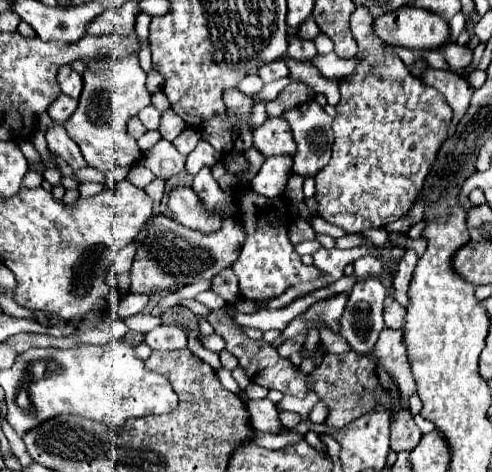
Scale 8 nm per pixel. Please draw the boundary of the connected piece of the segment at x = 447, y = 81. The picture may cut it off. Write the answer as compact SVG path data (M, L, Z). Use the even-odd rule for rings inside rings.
M428 68L424 72L422 82L436 88L436 90L440 90L444 94L444 98L450 102L450 106L454 110L454 118L452 118L450 128L448 128L448 138L450 138L456 130L458 120L464 116L474 90L466 80L462 80L454 72L442 72L442 70L434 70L434 68Z

